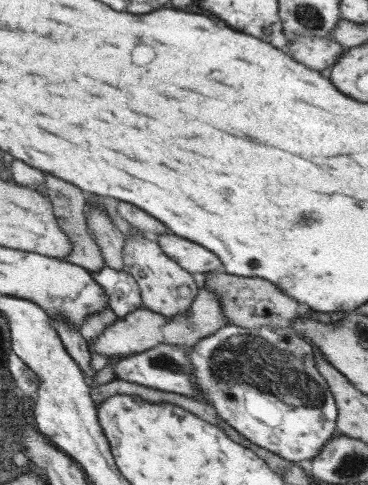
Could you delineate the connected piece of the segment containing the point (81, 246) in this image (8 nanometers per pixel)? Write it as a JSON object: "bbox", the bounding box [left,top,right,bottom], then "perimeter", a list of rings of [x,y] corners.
{"bbox":[43,174,106,272],"perimeter":[[[43,174],[45,176],[45,190],[47,190],[47,196],[51,203],[51,210],[55,215],[55,221],[59,228],[67,235],[67,239],[71,241],[71,250],[67,254],[67,262],[71,264],[77,264],[77,266],[83,267],[88,272],[97,272],[101,268],[105,268],[106,264],[103,262],[103,257],[99,253],[99,247],[95,244],[85,220],[85,207],[86,198],[81,189],[75,188],[73,184],[69,182],[63,182],[63,180],[57,180],[55,176],[51,174]]]}

